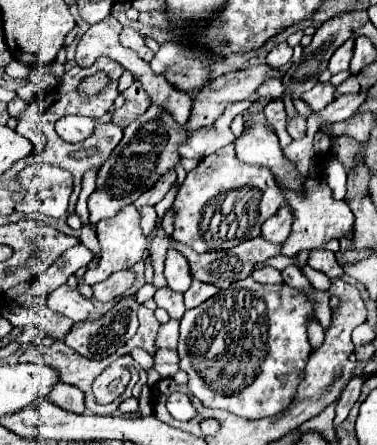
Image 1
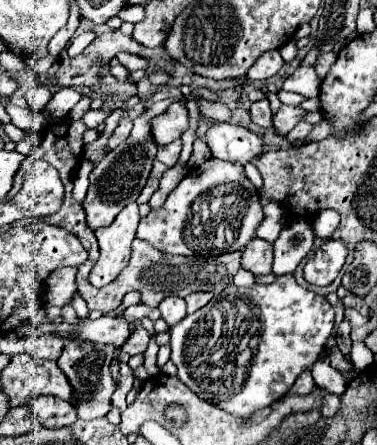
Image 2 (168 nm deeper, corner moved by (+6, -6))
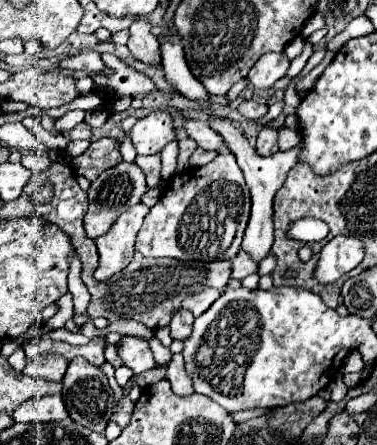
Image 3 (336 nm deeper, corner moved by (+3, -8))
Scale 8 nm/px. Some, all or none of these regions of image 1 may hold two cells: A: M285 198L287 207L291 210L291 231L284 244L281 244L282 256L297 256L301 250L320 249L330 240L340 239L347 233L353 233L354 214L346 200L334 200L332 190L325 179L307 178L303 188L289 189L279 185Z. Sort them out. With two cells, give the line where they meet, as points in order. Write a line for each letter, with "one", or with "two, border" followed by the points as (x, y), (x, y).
A: one

